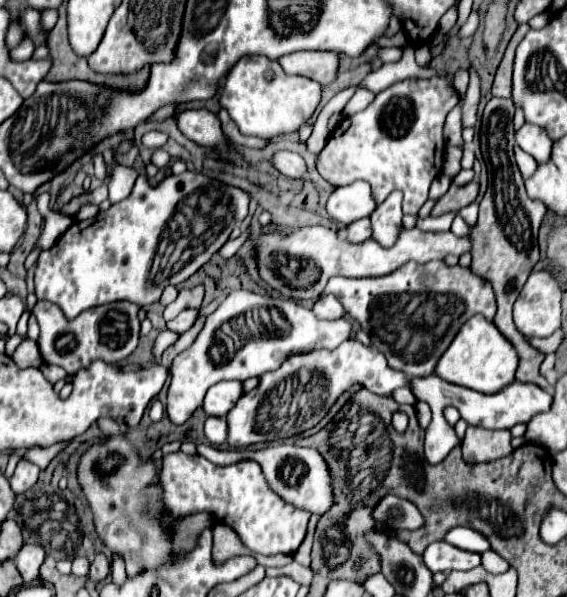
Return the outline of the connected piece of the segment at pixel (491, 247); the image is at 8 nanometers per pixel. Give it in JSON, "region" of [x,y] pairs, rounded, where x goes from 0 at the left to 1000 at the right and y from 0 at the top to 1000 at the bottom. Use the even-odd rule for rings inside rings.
{"region":[[[866,164],[852,184],[848,204],[848,255],[859,271],[862,315],[845,342],[845,375],[834,385],[834,422],[831,422],[831,452],[834,459],[866,472],[877,499],[873,546],[880,556],[905,576],[915,593],[915,616],[908,626],[912,640],[937,640],[954,650],[965,647],[965,637],[951,626],[951,613],[961,603],[954,586],[940,583],[919,556],[908,553],[901,523],[905,506],[922,486],[940,446],[951,439],[951,382],[965,358],[965,348],[954,338],[933,335],[919,288],[905,261],[908,228],[905,228],[905,171],[894,164]],[[908,402],[908,405],[901,405]]]}

